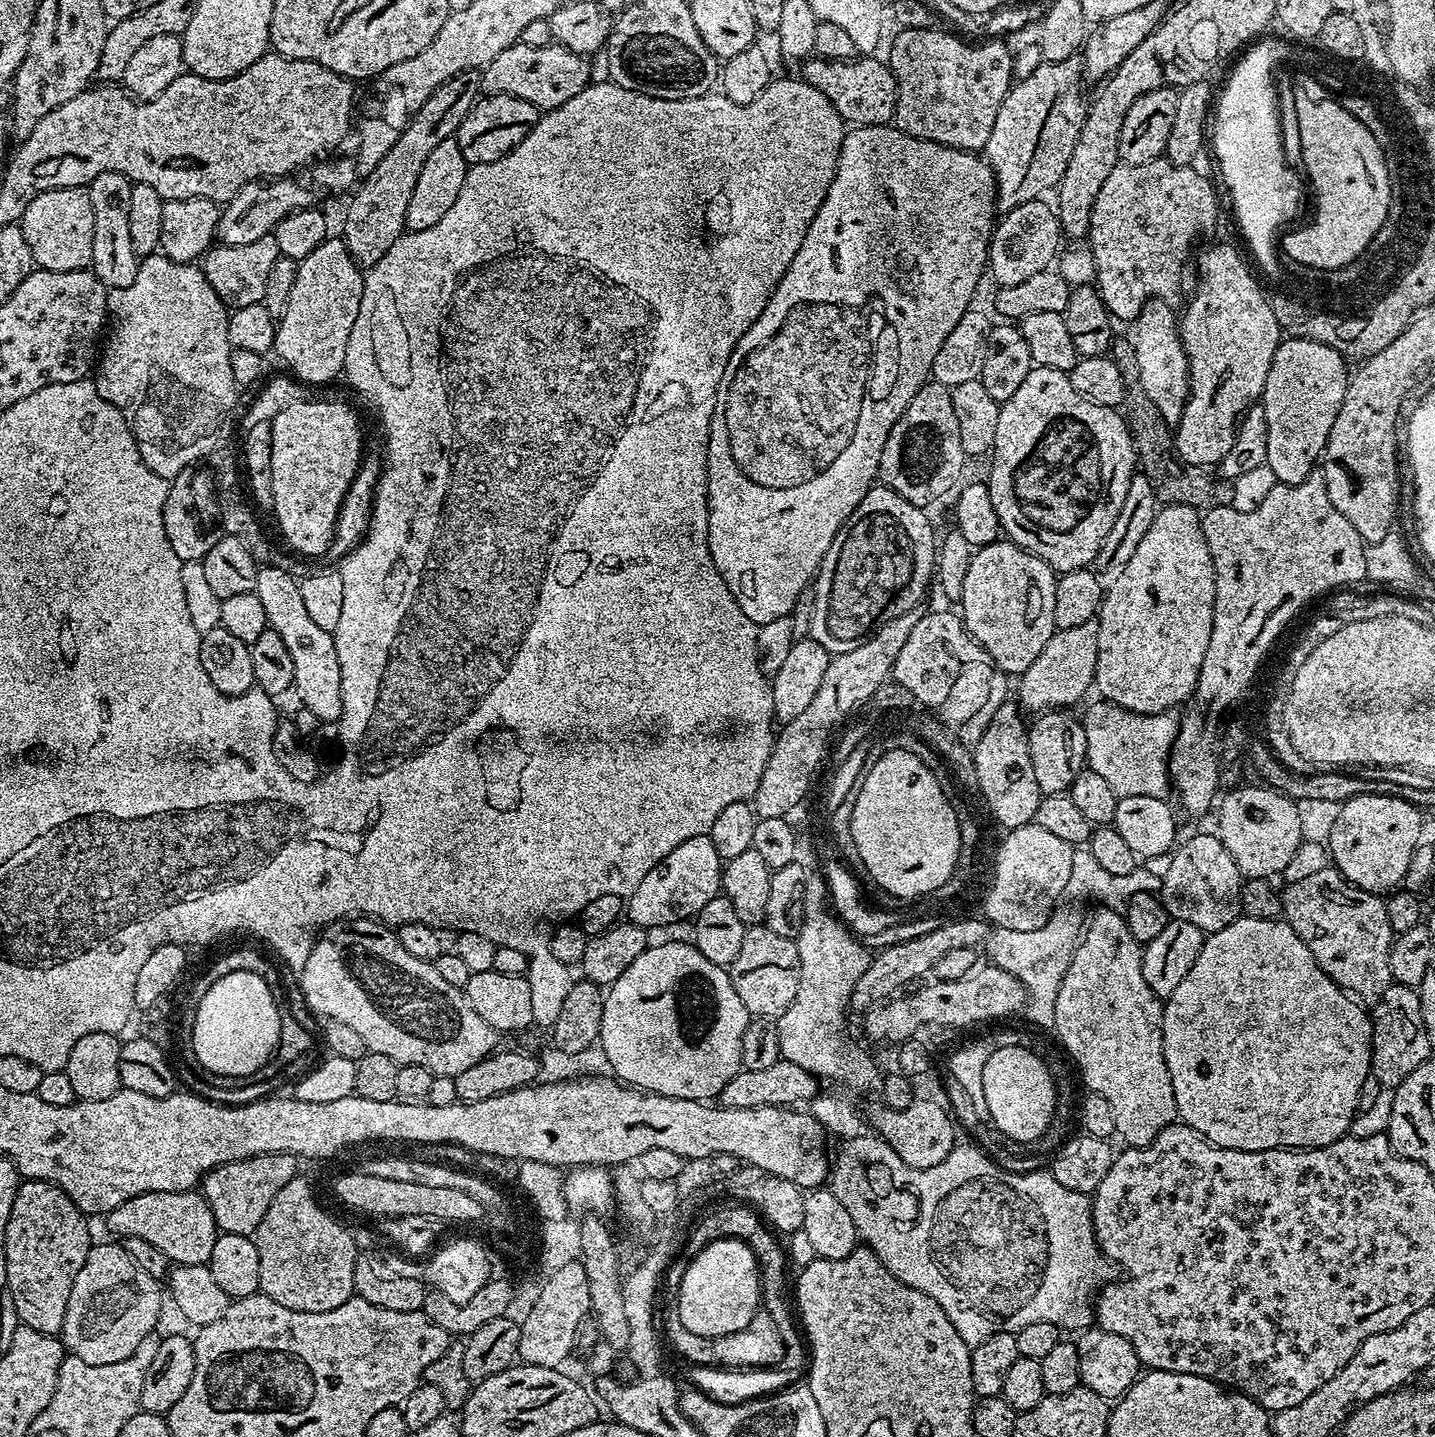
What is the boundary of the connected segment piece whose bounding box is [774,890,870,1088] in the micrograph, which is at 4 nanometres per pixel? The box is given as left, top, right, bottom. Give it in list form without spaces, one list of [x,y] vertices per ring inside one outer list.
[[[812,890],[805,891],[804,893],[804,921],[802,922],[802,930],[797,934],[795,941],[798,946],[798,962],[800,963],[800,981],[798,982],[798,994],[794,994],[794,1002],[790,1002],[790,1006],[782,1013],[782,1015],[775,1017],[774,1023],[778,1030],[778,1042],[780,1043],[780,1054],[783,1059],[794,1062],[798,1066],[802,1066],[802,1070],[812,1073],[817,1078],[823,1078],[825,1076],[828,1080],[841,1080],[844,1084],[849,1084],[852,1088],[860,1088],[864,1084],[864,1063],[867,1062],[868,1056],[855,1044],[854,1041],[848,1037],[848,1032],[844,1029],[844,1010],[849,1007],[849,996],[852,991],[855,990],[855,983],[858,982],[858,978],[865,973],[868,963],[870,961],[870,952],[863,948],[861,941],[857,939],[852,932],[849,931],[847,925],[840,920],[840,917],[835,912],[829,910],[825,904],[820,901],[820,896]]]

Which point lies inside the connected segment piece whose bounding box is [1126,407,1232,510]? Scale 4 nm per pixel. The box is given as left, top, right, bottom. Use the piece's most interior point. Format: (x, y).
(1175, 482)

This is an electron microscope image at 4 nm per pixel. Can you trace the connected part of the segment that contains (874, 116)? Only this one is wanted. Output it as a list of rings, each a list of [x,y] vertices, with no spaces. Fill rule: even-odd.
[[[864,54],[850,60],[809,58],[802,64],[802,79],[814,90],[822,90],[844,121],[852,126],[893,123],[896,114],[896,79],[883,59]]]

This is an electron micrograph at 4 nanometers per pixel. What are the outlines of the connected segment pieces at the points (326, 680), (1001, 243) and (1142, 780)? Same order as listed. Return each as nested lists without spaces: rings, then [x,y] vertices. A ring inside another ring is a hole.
[[[264,566],[256,574],[256,593],[266,606],[269,628],[273,628],[286,642],[290,658],[294,658],[292,688],[303,708],[322,722],[336,720],[344,712],[344,680],[340,677],[340,652],[336,649],[336,636],[316,625],[302,603],[300,580],[284,568]]]
[[[1044,198],[1031,200],[1014,210],[1005,212],[993,227],[992,240],[988,244],[987,267],[990,269],[990,276],[992,272],[999,287],[1017,286],[1018,283],[1024,282],[1026,278],[1032,278],[1039,271],[1046,271],[1053,267],[1061,251],[1062,233],[1057,209],[1049,201],[1048,205],[1046,201],[1047,199]]]
[[[1099,703],[1090,705],[1082,715],[1088,751],[1087,767],[1102,774],[1117,797],[1167,797],[1167,792],[1170,792],[1168,756],[1180,729],[1179,719],[1175,715],[1172,717],[1171,711],[1142,714],[1127,712],[1117,704]]]

